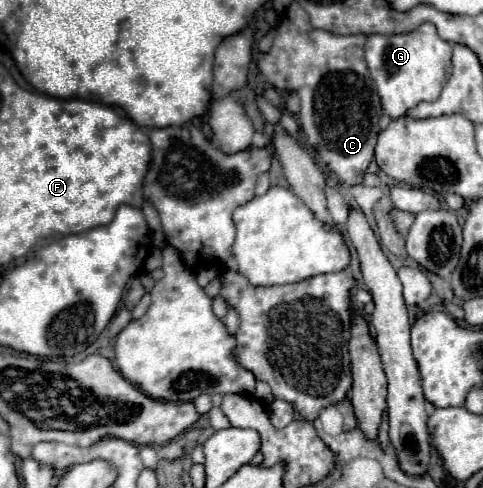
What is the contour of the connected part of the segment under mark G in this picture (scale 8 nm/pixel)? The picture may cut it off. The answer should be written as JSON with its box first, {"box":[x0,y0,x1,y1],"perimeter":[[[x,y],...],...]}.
{"box":[364,23,452,119],"perimeter":[[[424,23],[418,29],[414,29],[410,33],[400,33],[400,35],[370,35],[364,49],[366,49],[366,63],[372,73],[372,81],[376,83],[376,91],[380,95],[382,113],[388,115],[390,119],[402,117],[408,109],[416,107],[420,101],[436,101],[440,97],[440,91],[442,91],[448,71],[450,71],[452,43],[438,37],[436,25]]]}

